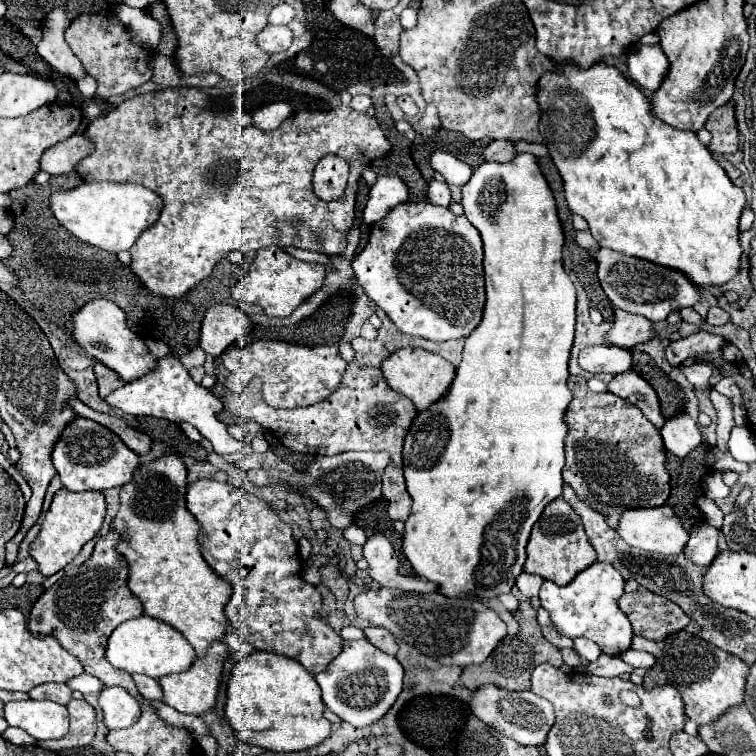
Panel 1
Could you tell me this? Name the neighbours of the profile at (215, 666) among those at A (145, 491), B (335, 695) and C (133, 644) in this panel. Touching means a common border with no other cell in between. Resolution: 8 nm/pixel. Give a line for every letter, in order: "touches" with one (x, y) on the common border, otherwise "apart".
A: touches (207, 649)
B: apart
C: touches (178, 672)

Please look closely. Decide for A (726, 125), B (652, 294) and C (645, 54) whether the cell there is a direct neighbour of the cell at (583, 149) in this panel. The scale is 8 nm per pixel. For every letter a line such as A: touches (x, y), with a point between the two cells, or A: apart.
A: touches (710, 151)
B: touches (654, 263)
C: touches (636, 84)

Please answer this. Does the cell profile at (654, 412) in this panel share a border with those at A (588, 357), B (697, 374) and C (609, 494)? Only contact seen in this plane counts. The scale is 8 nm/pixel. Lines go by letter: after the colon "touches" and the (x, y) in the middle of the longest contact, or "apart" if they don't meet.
A: touches (623, 372)
B: apart
C: touches (636, 406)

